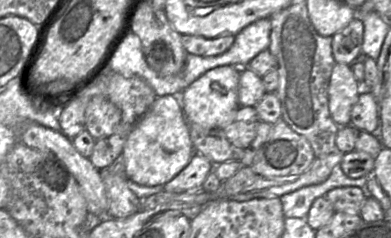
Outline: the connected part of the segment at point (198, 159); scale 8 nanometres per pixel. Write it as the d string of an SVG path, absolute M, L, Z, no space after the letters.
M194 153L188 165L173 179L163 185L164 191L179 193L201 189L215 165L200 153Z

